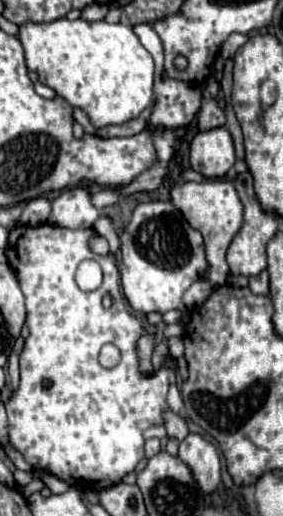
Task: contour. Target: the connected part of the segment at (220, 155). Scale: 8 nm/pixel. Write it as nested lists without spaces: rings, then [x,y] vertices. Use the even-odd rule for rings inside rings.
[[[222,126],[208,132],[198,132],[190,142],[192,170],[206,178],[224,176],[234,166],[234,142],[232,134]]]

